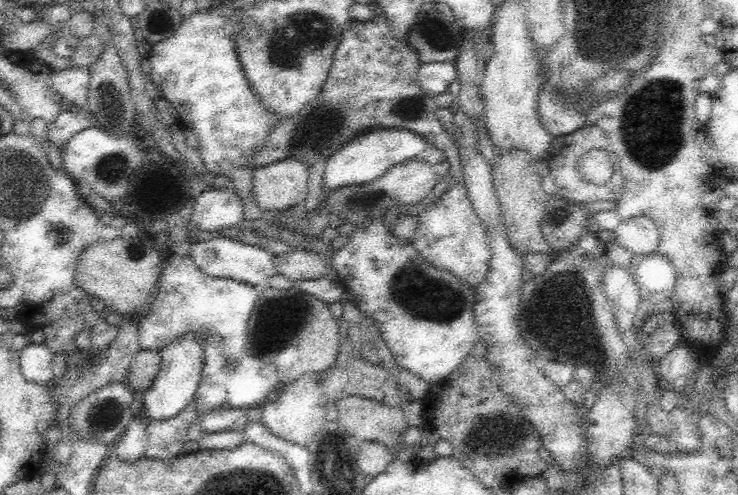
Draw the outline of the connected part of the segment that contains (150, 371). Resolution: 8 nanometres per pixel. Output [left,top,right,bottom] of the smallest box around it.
[123,349,161,396]

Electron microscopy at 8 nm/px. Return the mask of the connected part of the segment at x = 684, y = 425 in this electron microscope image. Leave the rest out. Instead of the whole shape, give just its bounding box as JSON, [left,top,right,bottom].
[672,408,702,454]

